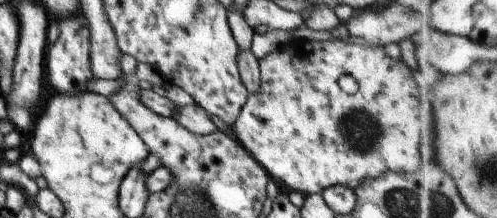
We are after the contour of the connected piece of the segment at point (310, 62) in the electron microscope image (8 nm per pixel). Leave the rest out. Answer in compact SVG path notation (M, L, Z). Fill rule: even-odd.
M350 38L349 40L329 42L307 42L301 39L292 39L278 50L273 50L273 52L258 59L260 88L257 94L248 95L237 120L231 126L231 132L238 138L239 144L245 147L254 159L257 159L257 162L268 172L271 179L275 178L279 184L283 184L283 186L305 196L310 194L321 195L326 188L335 186L335 184L342 184L354 190L365 181L380 177L389 171L412 173L419 170L419 166L423 166L423 160L429 160L429 166L431 166L431 160L433 160L431 152L433 152L433 138L435 138L435 114L433 114L435 107L432 105L432 99L430 98L427 103L424 102L422 88L414 79L412 69L401 59L393 60L393 58L389 58L383 47L369 46L369 44L360 45L351 42ZM345 74L349 74L357 82L359 89L355 94L348 94L339 85L339 78L345 76ZM423 152L429 152L429 158L423 158Z

